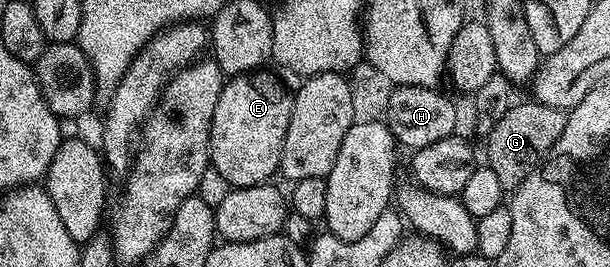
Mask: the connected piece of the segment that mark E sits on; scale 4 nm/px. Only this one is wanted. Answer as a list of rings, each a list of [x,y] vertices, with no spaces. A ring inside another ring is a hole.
[[[259,68],[250,71],[249,74],[233,75],[223,85],[220,92],[220,100],[216,100],[216,112],[212,116],[212,132],[210,133],[210,165],[216,172],[220,172],[220,176],[224,176],[224,180],[230,182],[231,187],[237,188],[240,186],[261,186],[269,183],[273,174],[277,175],[280,170],[280,156],[284,148],[284,136],[288,132],[288,120],[292,120],[292,104],[294,103],[294,96],[291,87],[286,87],[280,79],[274,74],[269,74],[269,69]]]

